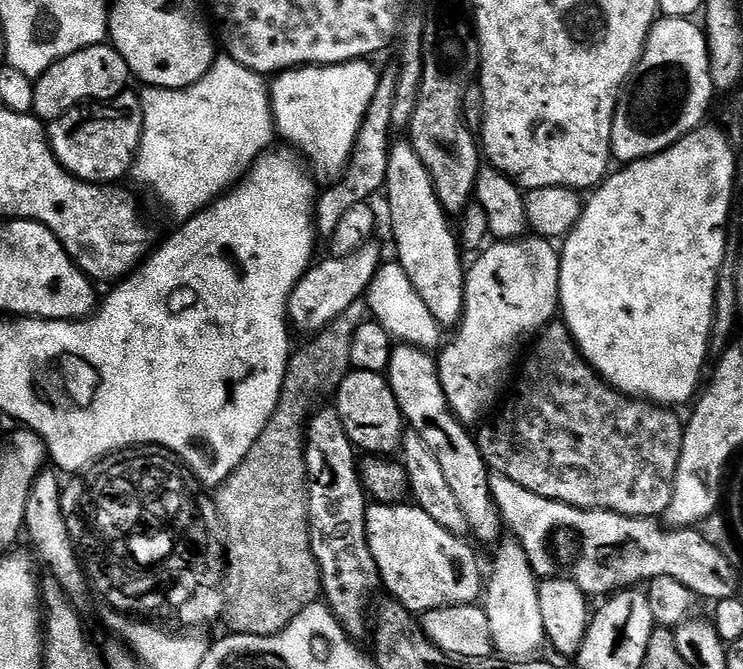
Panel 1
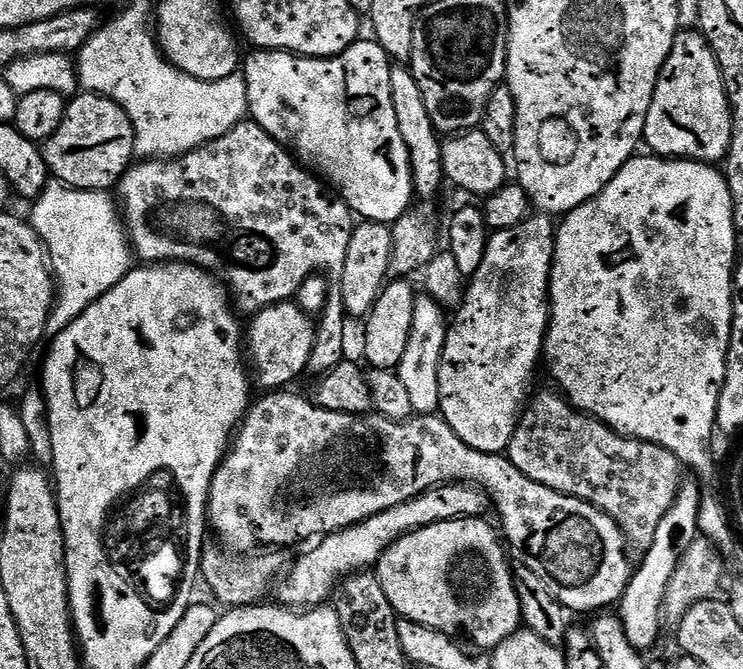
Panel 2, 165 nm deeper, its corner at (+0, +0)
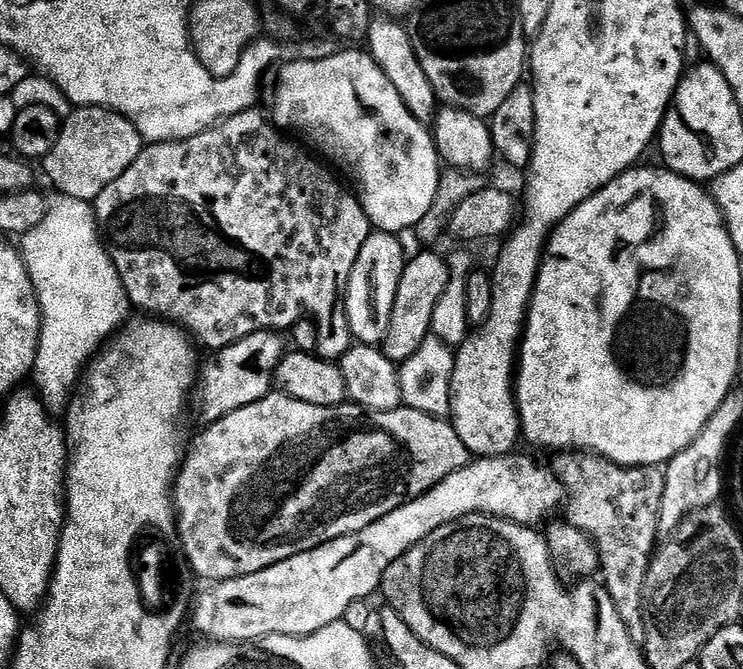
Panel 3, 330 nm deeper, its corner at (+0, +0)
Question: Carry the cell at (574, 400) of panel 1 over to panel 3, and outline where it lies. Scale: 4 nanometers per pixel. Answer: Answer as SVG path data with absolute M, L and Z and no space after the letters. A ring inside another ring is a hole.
M564 450L557 456L560 457L550 468L566 497L567 523L588 533L589 537L601 536L608 540L608 544L600 548L602 584L613 599L628 634L642 646L646 636L643 591L658 540L665 473L656 466L615 464L613 460L584 450Z

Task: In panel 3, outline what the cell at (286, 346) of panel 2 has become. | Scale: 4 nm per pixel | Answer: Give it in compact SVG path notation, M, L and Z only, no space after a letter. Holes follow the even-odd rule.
M276 330L241 336L235 344L223 349L221 356L224 357L221 358L220 364L205 370L204 380L208 385L204 388L204 404L212 418L225 416L235 408L241 408L268 395L274 384L273 377L268 377L268 371L271 373L277 367L286 352L284 340L280 336L283 335Z

